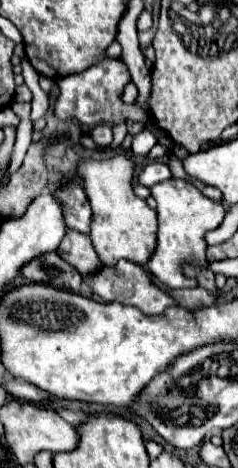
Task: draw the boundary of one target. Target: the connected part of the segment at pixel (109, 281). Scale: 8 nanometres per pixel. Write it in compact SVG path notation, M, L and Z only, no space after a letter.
M120 260L114 268L102 266L100 272L96 272L96 276L92 276L92 280L84 280L94 294L98 294L104 302L120 302L126 306L136 306L140 308L144 314L162 314L168 306L176 306L176 302L156 286L156 282L146 274L146 270L134 262L128 260Z

